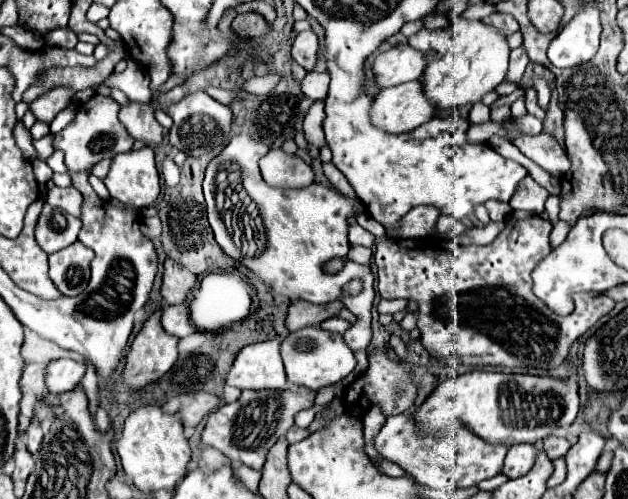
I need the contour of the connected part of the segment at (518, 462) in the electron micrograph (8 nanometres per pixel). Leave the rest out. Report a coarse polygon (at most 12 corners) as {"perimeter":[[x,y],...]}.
{"perimeter":[[531,443],[509,447],[503,473],[509,479],[533,467],[539,449]]}

